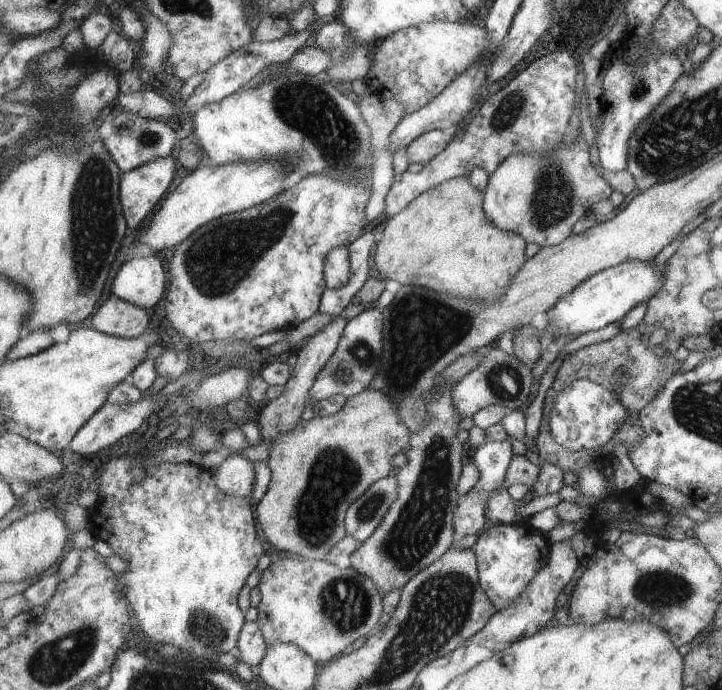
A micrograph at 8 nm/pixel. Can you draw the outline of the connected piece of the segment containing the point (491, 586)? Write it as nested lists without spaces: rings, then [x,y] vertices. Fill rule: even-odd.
[[[526,523],[499,524],[479,534],[471,547],[476,553],[480,570],[480,584],[497,610],[509,607],[542,571],[551,555],[551,542],[547,534],[538,533]]]

